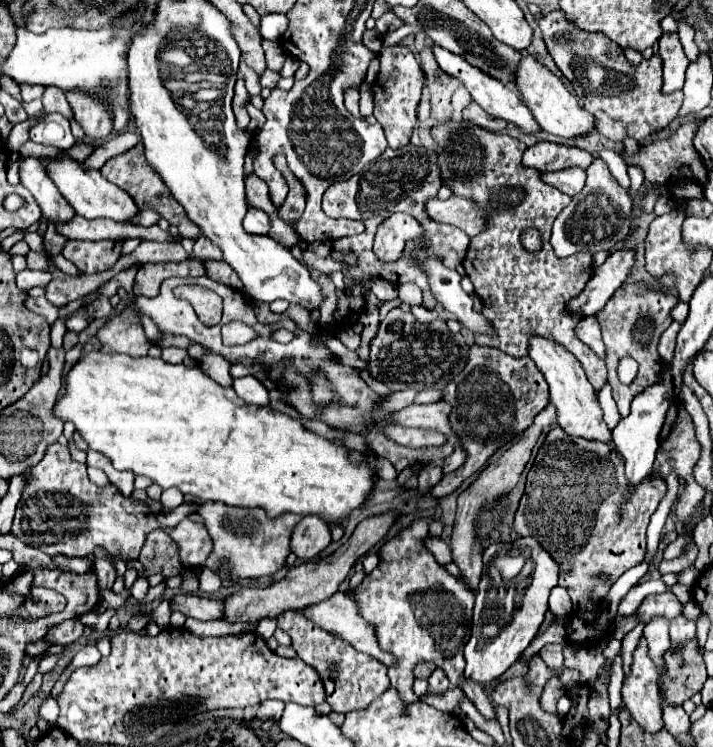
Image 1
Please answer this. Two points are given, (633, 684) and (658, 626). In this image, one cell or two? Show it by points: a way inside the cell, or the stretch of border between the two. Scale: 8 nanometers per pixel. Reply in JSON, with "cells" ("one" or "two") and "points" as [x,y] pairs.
{"cells":"two","points":[[644,637],[647,639],[648,642],[649,656],[651,657],[651,660],[653,660],[654,665],[657,667],[659,676]]}

